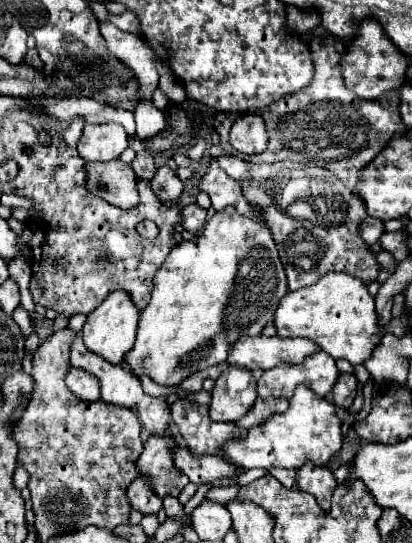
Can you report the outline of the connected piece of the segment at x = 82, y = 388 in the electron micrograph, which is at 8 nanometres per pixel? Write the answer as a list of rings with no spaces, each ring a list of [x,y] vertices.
[[[70,366],[66,370],[66,384],[68,388],[78,394],[78,398],[86,398],[86,400],[100,400],[100,386],[98,386],[98,380],[82,370],[82,368],[76,368],[76,366]]]

